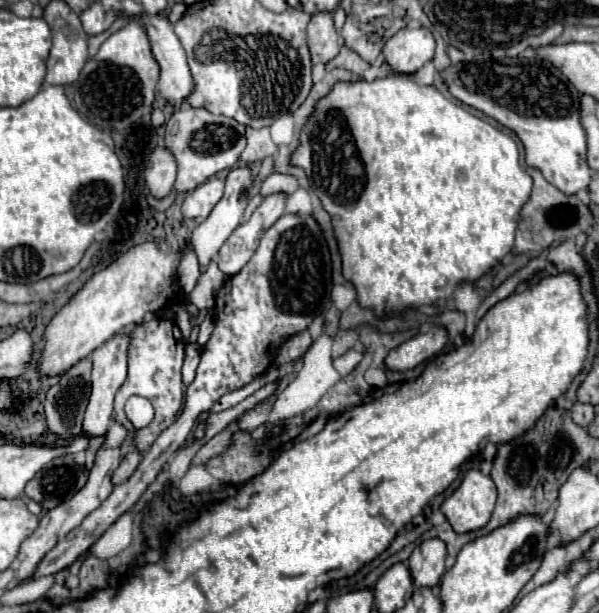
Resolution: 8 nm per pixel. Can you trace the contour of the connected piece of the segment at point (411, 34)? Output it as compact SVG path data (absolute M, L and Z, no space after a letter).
M402 28L396 32L384 46L386 64L392 66L398 74L414 74L428 60L434 58L436 40L432 30L420 28Z

